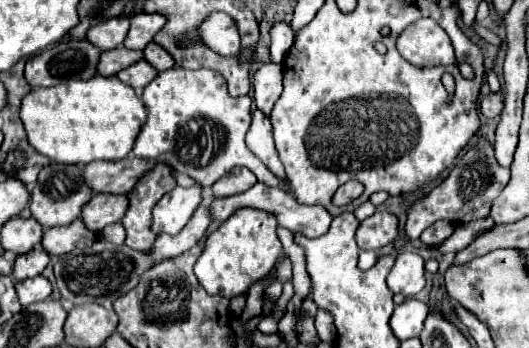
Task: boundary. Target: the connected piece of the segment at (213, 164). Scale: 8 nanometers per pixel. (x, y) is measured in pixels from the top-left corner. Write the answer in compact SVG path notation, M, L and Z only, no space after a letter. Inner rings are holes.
M172 67L158 73L144 87L140 99L148 111L148 117L134 141L134 157L166 163L174 171L194 177L202 187L210 187L232 167L242 165L248 167L260 183L290 191L290 185L276 179L266 165L252 151L248 151L244 137L252 121L252 99L250 95L230 97L226 81L220 73L208 69L186 71L182 67Z

